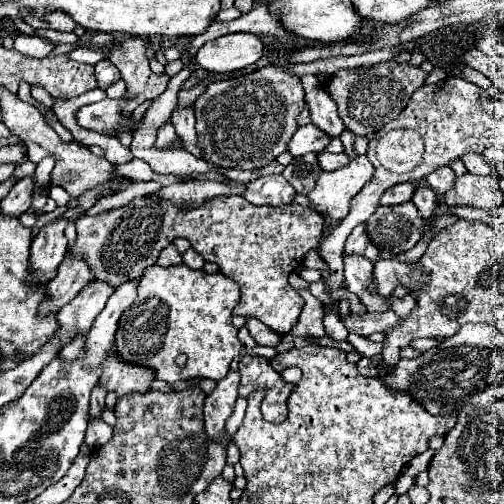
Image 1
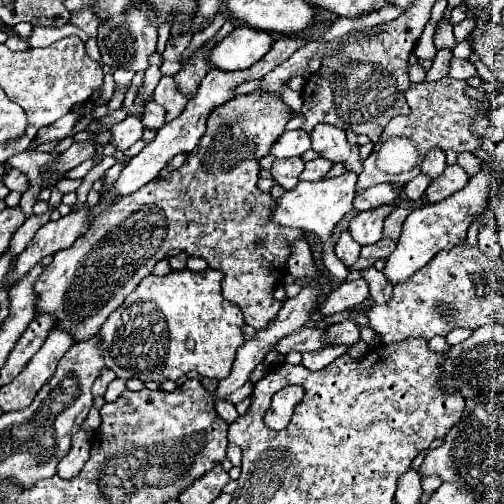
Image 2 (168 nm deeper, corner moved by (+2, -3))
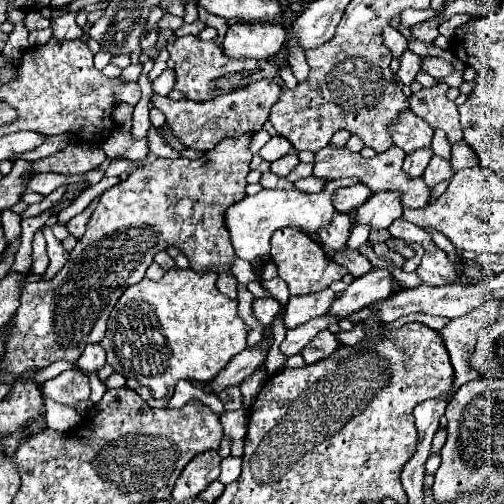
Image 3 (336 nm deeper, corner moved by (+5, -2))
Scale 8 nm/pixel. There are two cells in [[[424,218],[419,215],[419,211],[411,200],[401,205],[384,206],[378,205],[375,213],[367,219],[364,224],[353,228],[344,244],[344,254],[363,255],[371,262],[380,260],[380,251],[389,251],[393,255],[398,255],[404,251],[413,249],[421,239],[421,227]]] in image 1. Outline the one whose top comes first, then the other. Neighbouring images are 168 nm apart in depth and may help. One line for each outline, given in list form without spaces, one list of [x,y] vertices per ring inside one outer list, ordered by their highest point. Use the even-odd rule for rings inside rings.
[[[411,200],[401,205],[384,206],[378,205],[371,218],[364,222],[368,238],[379,248],[380,251],[389,251],[393,255],[398,255],[404,251],[413,249],[421,239],[421,227],[424,218],[419,215],[419,211]]]
[[[364,224],[357,225],[347,236],[344,244],[344,254],[363,255],[371,262],[380,260],[380,250],[369,240]]]

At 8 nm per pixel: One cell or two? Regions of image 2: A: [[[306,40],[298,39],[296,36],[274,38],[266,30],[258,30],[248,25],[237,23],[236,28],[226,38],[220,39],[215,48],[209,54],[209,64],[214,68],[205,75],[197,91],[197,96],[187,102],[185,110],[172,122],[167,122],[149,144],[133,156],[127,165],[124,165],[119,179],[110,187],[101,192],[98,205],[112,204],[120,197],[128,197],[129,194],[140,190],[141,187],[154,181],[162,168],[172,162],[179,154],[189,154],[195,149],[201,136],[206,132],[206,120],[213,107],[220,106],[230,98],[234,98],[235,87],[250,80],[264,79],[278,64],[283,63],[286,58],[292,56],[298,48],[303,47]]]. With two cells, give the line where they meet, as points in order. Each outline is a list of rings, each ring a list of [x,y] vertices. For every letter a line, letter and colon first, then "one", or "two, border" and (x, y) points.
A: two, border (275, 38), (271, 47), (248, 67), (232, 72), (218, 68), (214, 69)

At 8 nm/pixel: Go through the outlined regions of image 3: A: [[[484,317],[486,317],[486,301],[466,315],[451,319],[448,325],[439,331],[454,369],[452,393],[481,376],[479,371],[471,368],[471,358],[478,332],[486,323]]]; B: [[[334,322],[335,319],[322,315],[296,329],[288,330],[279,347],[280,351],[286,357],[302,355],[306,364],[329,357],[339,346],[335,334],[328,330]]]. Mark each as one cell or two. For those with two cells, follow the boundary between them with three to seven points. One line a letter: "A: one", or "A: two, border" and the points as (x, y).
A: one
B: two, border (327, 329), (323, 328), (320, 330), (298, 353)

